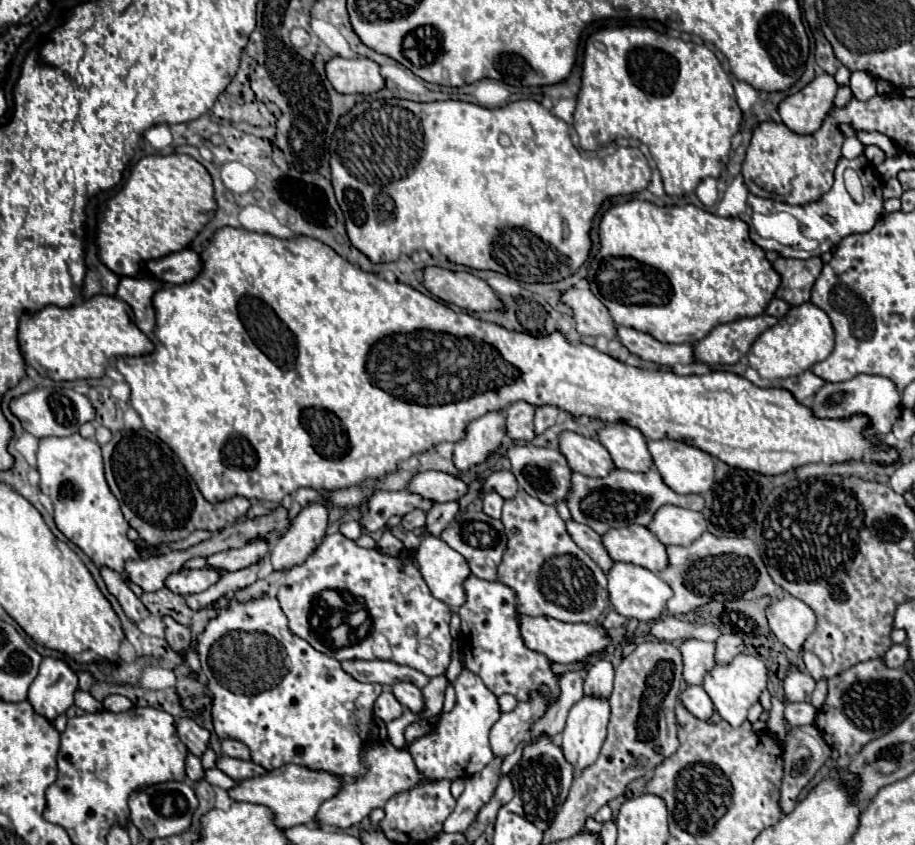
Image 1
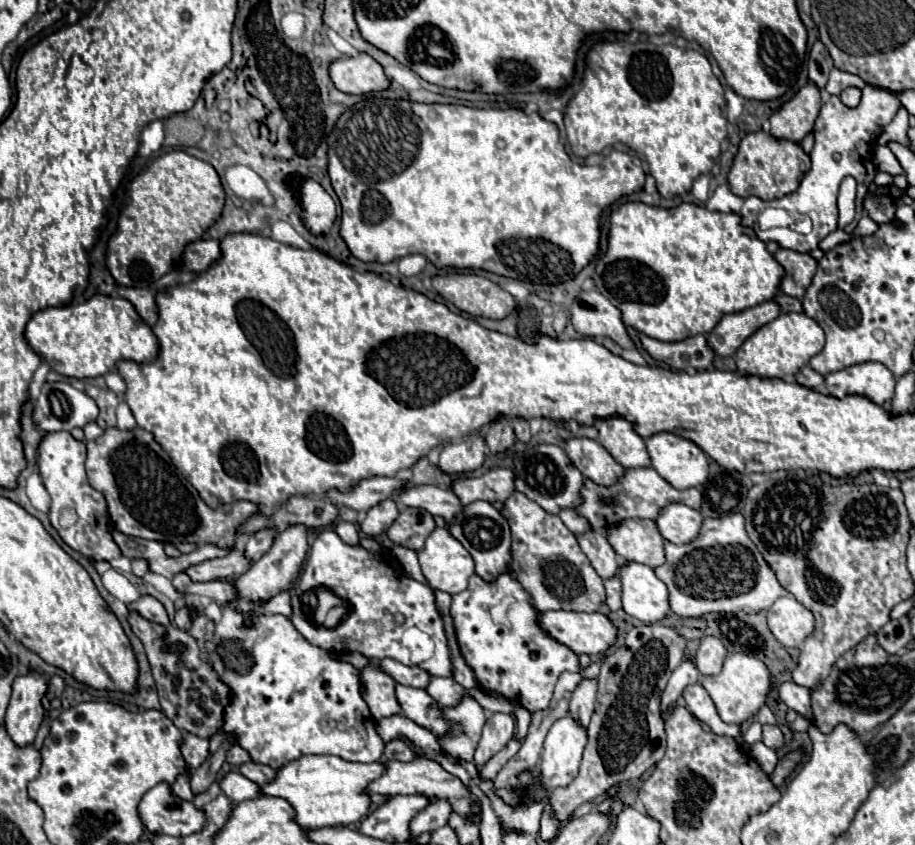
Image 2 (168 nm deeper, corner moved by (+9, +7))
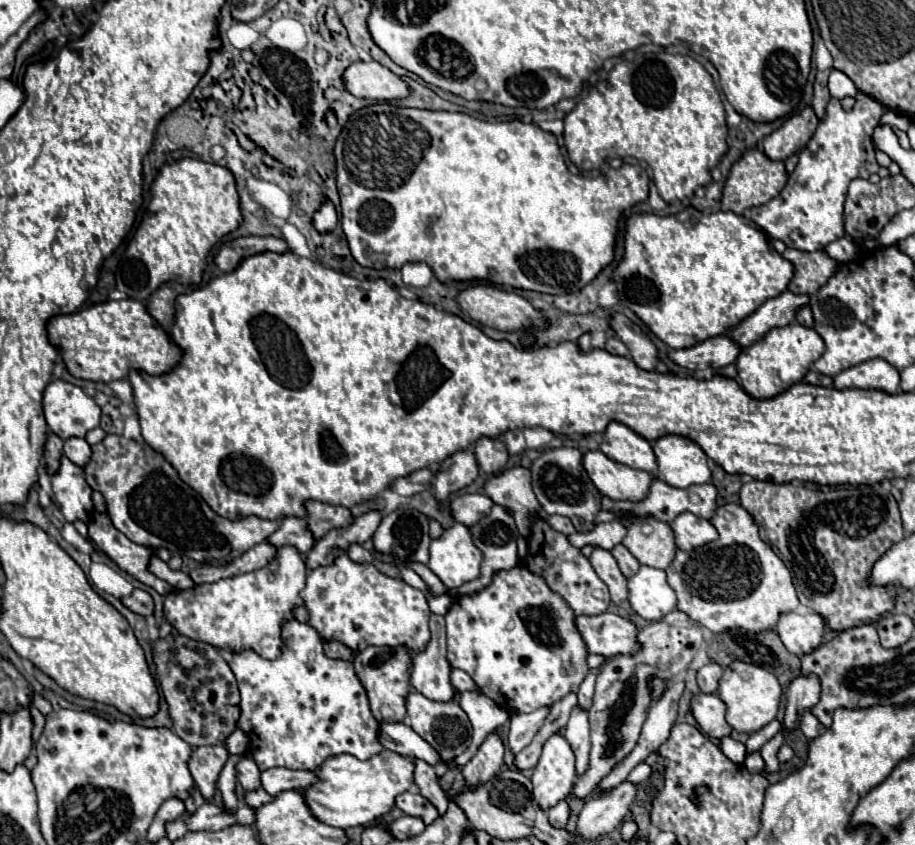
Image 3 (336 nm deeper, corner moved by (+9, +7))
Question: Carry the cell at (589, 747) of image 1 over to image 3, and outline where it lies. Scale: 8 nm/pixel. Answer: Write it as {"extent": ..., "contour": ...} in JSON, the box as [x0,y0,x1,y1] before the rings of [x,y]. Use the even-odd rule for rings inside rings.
{"extent":[532,733,576,809],"contour":[[[554,733],[542,749],[542,757],[534,769],[532,775],[532,795],[540,809],[550,809],[558,801],[562,801],[576,779],[576,769],[574,769],[574,753],[568,745],[568,741]]]}

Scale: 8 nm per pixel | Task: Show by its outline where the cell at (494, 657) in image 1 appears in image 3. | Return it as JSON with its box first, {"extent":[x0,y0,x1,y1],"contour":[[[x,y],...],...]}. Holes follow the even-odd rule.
{"extent":[444,565,590,713],"contour":[[[522,565],[496,573],[486,589],[454,599],[444,619],[450,665],[466,671],[476,681],[480,691],[502,709],[530,713],[544,705],[552,705],[560,701],[560,697],[576,693],[584,677],[590,673],[586,665],[588,651],[584,639],[580,639],[580,633],[576,629],[574,611],[556,591],[546,585],[540,575],[528,571]]]}

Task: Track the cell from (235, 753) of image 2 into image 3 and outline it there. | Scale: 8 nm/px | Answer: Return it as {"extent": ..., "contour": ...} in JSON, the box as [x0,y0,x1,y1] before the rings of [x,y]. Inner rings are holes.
{"extent":[236,755,260,791],"contour":[[[244,755],[242,761],[236,765],[238,771],[238,781],[246,791],[256,791],[260,789],[260,769],[254,763],[254,759],[250,755]]]}

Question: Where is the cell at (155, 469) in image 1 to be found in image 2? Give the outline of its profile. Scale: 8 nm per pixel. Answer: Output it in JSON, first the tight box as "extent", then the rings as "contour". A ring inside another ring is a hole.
{"extent":[86,427,258,547],"contour":[[[136,427],[130,431],[106,429],[98,439],[88,441],[86,473],[90,485],[108,501],[112,527],[130,537],[154,539],[162,543],[216,543],[218,547],[236,545],[236,527],[258,511],[256,503],[234,501],[220,505],[216,511],[208,507],[174,467],[168,453],[158,445],[152,433]]]}

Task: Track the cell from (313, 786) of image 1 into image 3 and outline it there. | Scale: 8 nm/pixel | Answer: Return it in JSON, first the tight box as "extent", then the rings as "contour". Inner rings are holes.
{"extent":[302,749,414,829],"contour":[[[388,749],[366,761],[352,755],[338,755],[326,759],[316,775],[318,783],[302,789],[310,811],[326,825],[348,829],[356,825],[370,825],[394,809],[396,797],[414,787],[414,761]]]}

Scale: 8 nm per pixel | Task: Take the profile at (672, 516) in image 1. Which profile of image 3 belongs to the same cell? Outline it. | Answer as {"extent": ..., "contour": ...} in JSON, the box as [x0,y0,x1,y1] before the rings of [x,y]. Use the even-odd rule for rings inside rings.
{"extent":[670,513,718,551],"contour":[[[692,513],[678,515],[670,523],[670,527],[674,531],[678,549],[682,549],[682,551],[692,551],[692,549],[696,549],[700,545],[716,541],[716,537],[718,537],[716,527],[712,523],[708,523],[708,519],[696,517]]]}

